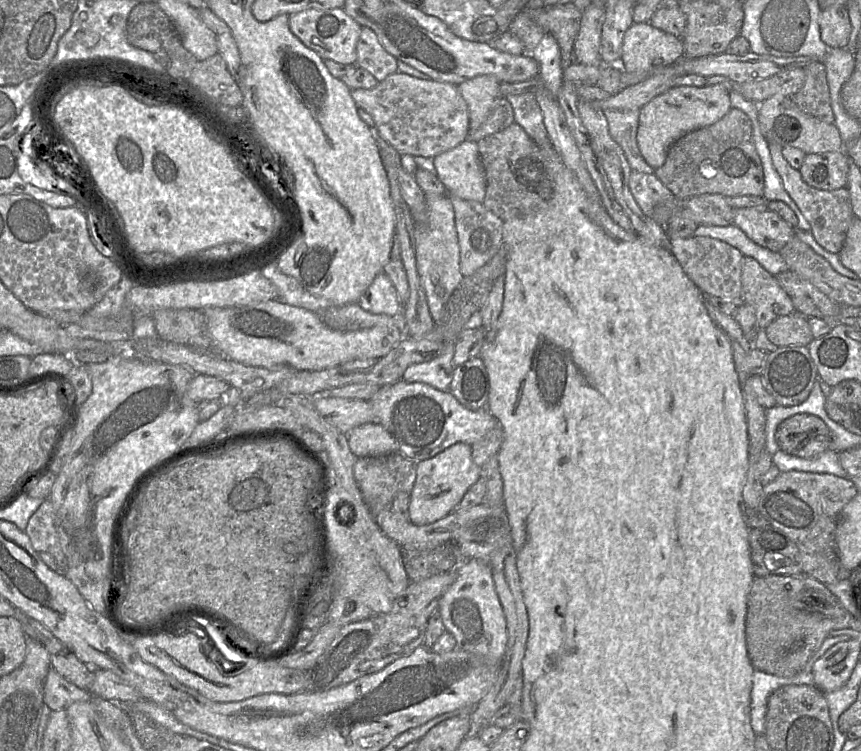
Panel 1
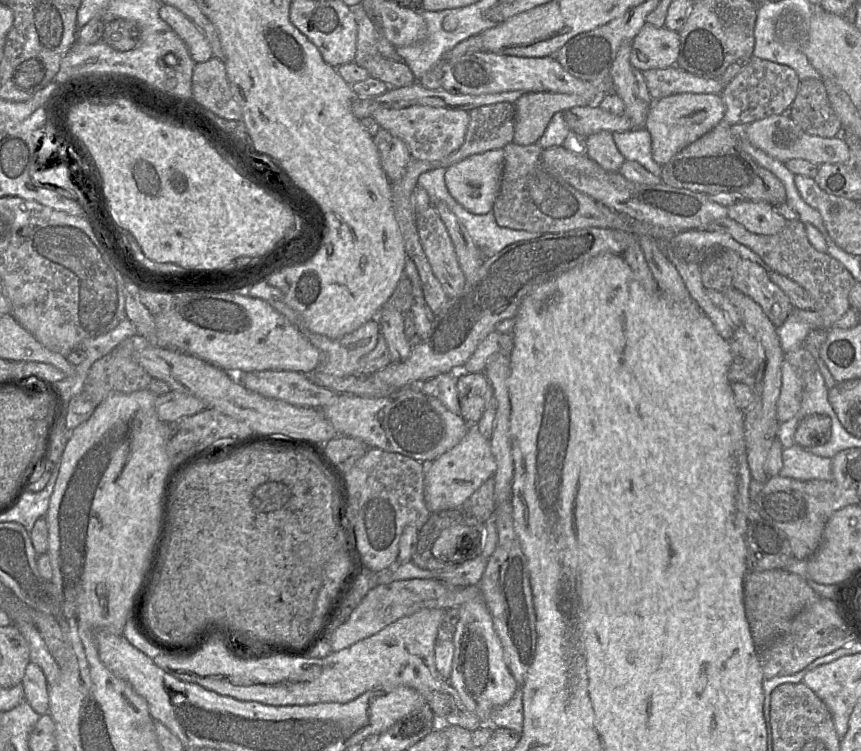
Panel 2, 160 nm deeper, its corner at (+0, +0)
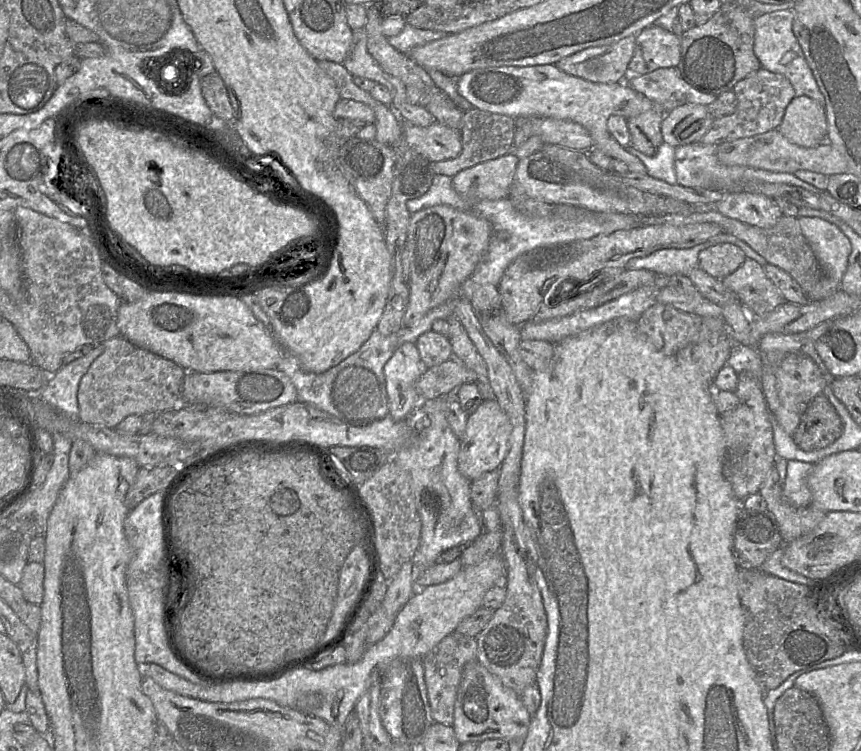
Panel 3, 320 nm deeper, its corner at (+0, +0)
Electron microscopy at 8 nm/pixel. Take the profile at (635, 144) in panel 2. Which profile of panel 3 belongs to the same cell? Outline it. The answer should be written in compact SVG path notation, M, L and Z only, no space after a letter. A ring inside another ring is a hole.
M663 141L658 147L656 154L653 156L647 156L641 153L632 145L629 145L627 149L643 163L648 175L669 184L676 184L677 178L674 167L674 146Z

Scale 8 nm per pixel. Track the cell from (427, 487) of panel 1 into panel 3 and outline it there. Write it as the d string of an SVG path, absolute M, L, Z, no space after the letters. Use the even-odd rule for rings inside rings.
M486 397L475 412L468 415L467 425L460 439L458 469L472 481L484 473L500 468L508 452L508 441L512 431L509 417L494 397Z

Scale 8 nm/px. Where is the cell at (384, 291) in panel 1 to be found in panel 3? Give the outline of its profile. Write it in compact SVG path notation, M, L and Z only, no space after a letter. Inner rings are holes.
M416 343L402 344L384 366L389 415L395 421L408 418L420 404L415 384L426 371Z

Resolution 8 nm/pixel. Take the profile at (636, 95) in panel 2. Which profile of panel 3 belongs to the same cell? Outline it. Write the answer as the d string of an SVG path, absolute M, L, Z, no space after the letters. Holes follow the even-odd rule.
M656 106L627 120L631 145L636 150L647 156L656 154L663 143L661 123L666 113L660 106Z

